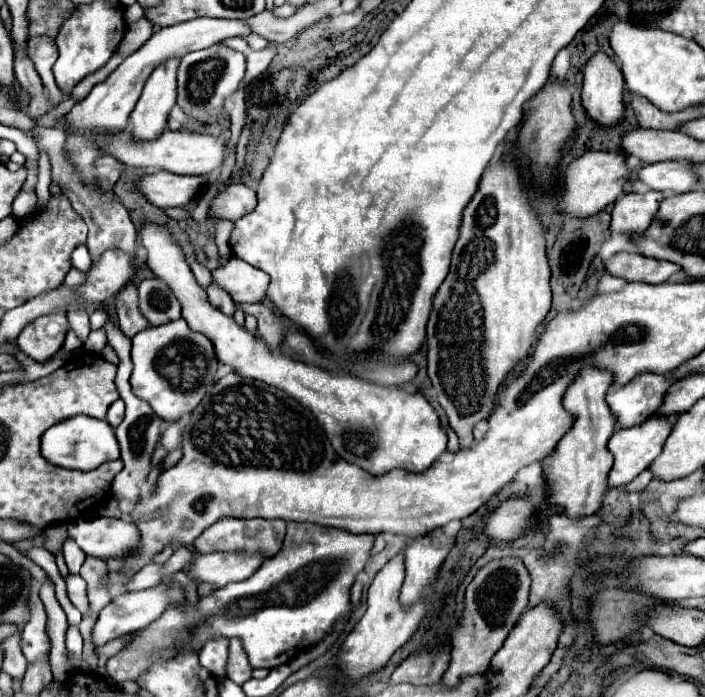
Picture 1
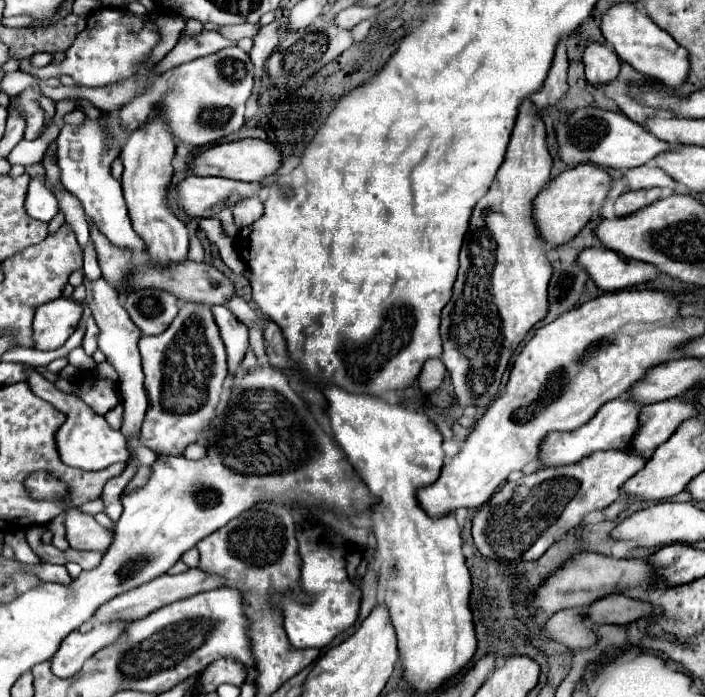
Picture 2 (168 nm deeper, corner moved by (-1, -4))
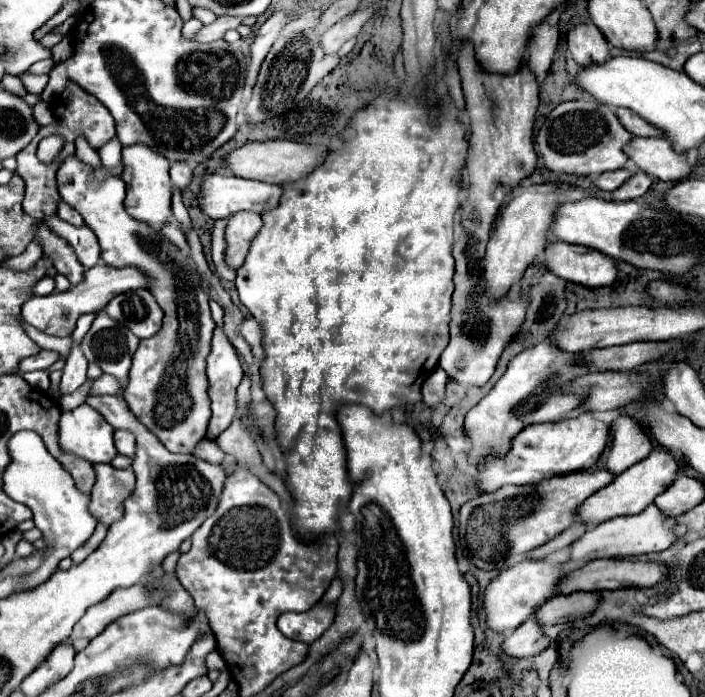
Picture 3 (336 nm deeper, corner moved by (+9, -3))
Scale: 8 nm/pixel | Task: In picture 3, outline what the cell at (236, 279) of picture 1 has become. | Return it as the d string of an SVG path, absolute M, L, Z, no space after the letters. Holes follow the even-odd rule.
M95 265L91 269L85 271L85 279L71 287L69 291L63 293L51 293L45 297L31 297L25 305L23 305L23 319L33 325L35 329L47 333L47 335L55 335L55 337L67 337L73 333L75 329L75 321L79 319L79 315L83 313L93 313L103 309L113 297L117 297L119 293L131 291L131 289L149 289L149 277L145 279L145 273L141 273L141 269L137 267L111 267L111 265Z

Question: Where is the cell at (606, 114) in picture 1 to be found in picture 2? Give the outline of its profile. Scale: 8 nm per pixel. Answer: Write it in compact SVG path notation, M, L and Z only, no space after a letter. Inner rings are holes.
M589 42L583 52L585 76L593 86L613 80L619 74L619 56L601 42Z

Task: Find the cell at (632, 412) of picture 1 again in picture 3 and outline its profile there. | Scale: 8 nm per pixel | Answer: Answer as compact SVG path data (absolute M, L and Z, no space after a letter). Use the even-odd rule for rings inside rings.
M583 411L577 417L557 423L529 425L511 441L511 451L505 459L489 459L479 467L479 489L491 493L503 485L535 485L553 475L591 469L607 447L607 437L609 425L597 419L591 411Z

